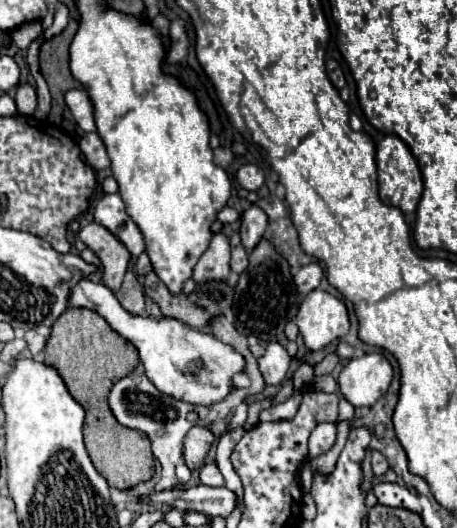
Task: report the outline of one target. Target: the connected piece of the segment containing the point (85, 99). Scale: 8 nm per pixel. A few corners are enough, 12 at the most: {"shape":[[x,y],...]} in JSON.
{"shape":[[82,89],[66,93],[76,123],[84,131],[96,129],[94,105]]}

